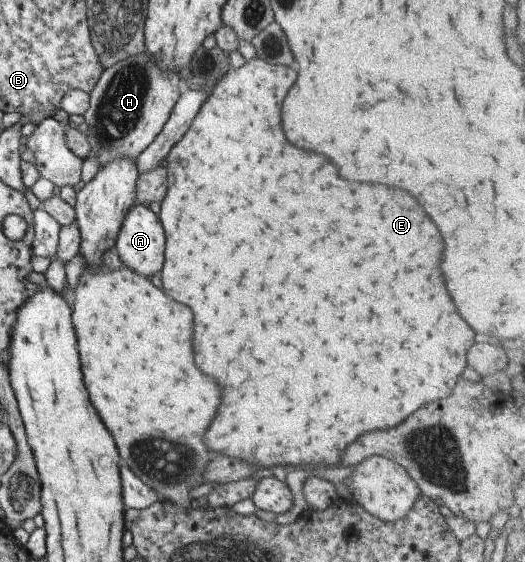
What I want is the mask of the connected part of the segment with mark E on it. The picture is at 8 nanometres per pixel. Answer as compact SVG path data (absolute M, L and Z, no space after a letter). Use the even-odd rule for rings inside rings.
M256 57L244 62L242 67L228 71L214 91L206 95L206 101L186 135L169 151L169 179L172 173L180 175L174 177L176 181L165 193L166 201L160 202L160 213L157 215L165 233L164 267L160 271L162 291L192 309L192 349L196 367L214 381L220 381L222 389L220 409L204 433L204 443L212 451L228 453L231 458L244 460L248 465L252 462L259 469L338 466L340 454L362 433L396 427L420 405L448 397L466 367L466 349L474 343L474 333L458 317L440 275L438 263L442 255L442 237L414 197L408 197L406 191L394 187L388 189L384 185L348 183L338 177L336 167L324 155L304 151L286 141L280 129L280 105L294 79L296 73L290 67L270 65ZM176 159L186 163L180 171L176 171Z

